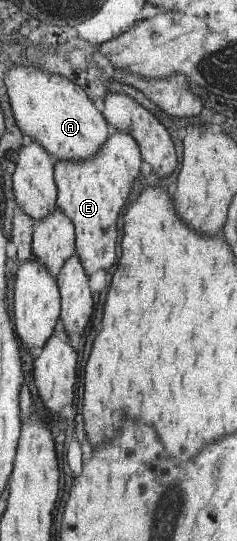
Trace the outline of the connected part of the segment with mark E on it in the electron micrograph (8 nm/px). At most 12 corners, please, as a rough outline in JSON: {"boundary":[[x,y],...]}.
{"boundary":[[111,130],[87,161],[53,165],[87,278],[116,262],[116,218],[141,154]]}

